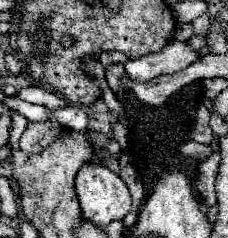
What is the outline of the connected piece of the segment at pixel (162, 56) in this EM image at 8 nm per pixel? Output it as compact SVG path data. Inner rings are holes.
M169 42L161 52L129 60L125 64L127 78L133 82L149 82L161 74L183 70L199 58L199 52L191 50L185 42Z

